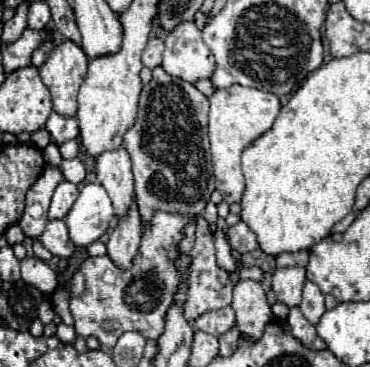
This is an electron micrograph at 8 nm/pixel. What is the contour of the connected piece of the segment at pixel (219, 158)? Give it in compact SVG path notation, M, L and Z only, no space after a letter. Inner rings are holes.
M231 86L225 90L217 90L211 98L211 110L209 110L209 140L211 140L211 162L213 162L213 174L217 178L217 190L221 192L223 200L227 204L241 202L241 196L245 192L245 178L241 172L241 154L251 142L255 142L263 132L267 132L281 108L281 102L275 94L263 92L257 88L245 88L245 86Z

